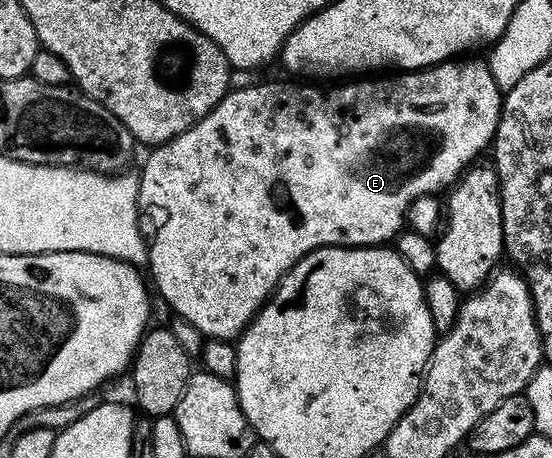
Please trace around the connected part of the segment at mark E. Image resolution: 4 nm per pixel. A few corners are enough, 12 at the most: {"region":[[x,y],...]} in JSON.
{"region":[[489,62],[235,86],[138,175],[148,275],[234,341],[493,144]]}

